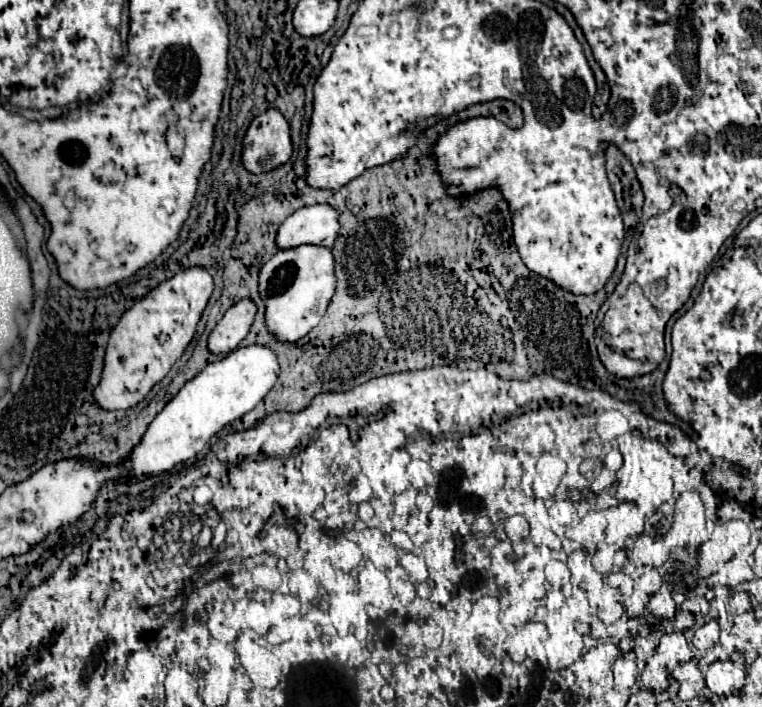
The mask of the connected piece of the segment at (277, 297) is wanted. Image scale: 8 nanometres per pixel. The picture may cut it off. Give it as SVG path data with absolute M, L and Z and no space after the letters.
M298 246L290 250L278 250L258 274L260 298L266 304L264 322L266 328L276 336L278 342L294 344L306 336L324 316L332 292L336 286L334 260L330 248L320 246Z

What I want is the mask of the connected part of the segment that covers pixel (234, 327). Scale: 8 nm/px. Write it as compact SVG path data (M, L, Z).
M248 298L230 306L208 336L208 350L212 354L228 354L236 350L238 344L246 338L254 314L256 314L256 306Z

